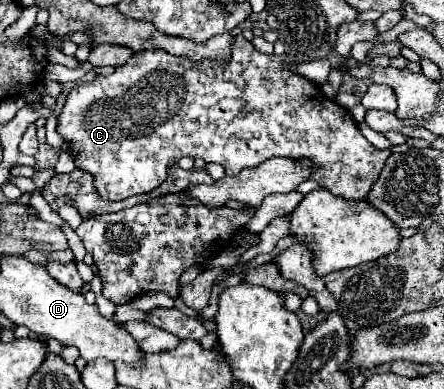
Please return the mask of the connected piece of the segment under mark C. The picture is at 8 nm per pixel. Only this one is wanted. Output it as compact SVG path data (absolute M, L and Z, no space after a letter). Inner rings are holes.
M237 36L233 40L233 56L231 56L231 62L227 64L191 64L189 60L183 60L183 58L177 58L177 56L169 56L167 52L163 50L147 50L147 52L139 52L139 54L133 54L127 64L115 68L113 74L109 76L95 76L87 82L81 82L79 86L75 86L69 94L67 94L67 100L65 100L65 106L63 106L63 112L59 114L57 118L57 132L61 134L63 140L69 142L69 148L71 148L71 154L73 154L73 160L77 164L77 168L83 168L87 172L93 174L95 178L95 188L99 192L99 196L103 198L109 198L109 200L125 200L129 196L135 196L135 194L145 194L145 192L151 192L155 190L165 178L167 178L167 166L171 160L179 160L183 156L191 156L191 158L203 158L205 162L217 162L225 168L227 176L237 176L243 168L255 168L259 166L263 160L269 160L269 158L275 158L275 156L285 156L285 158L291 158L291 160L303 160L307 158L311 164L313 164L313 174L311 174L311 180L315 180L319 186L327 188L329 192L345 198L345 200L367 200L369 192L371 192L371 186L373 182L379 178L379 172L381 168L385 166L385 160L391 156L389 150L377 150L373 148L373 144L367 142L367 138L359 132L357 128L357 122L353 120L351 112L341 108L335 100L329 100L321 94L321 88L299 76L299 74L293 74L285 62L297 62L295 58L291 56L267 56L267 54L261 54L259 50L253 48L253 44L249 40L245 40L243 36Z

